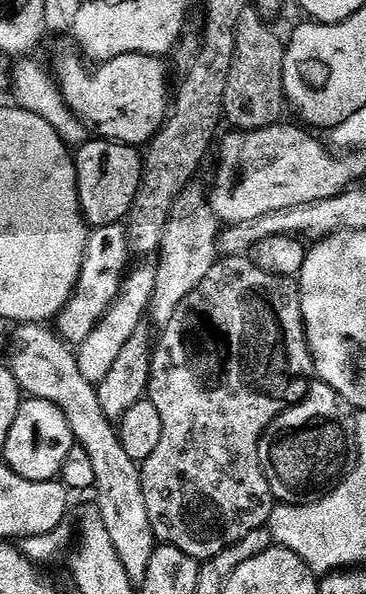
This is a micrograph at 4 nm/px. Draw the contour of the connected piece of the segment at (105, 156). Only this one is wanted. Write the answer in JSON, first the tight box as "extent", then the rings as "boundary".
{"extent":[74,137,145,228],"boundary":[[[102,137],[88,141],[74,152],[75,176],[79,190],[79,207],[88,228],[113,227],[122,224],[131,212],[133,201],[143,183],[145,159],[138,146],[117,143]]]}

